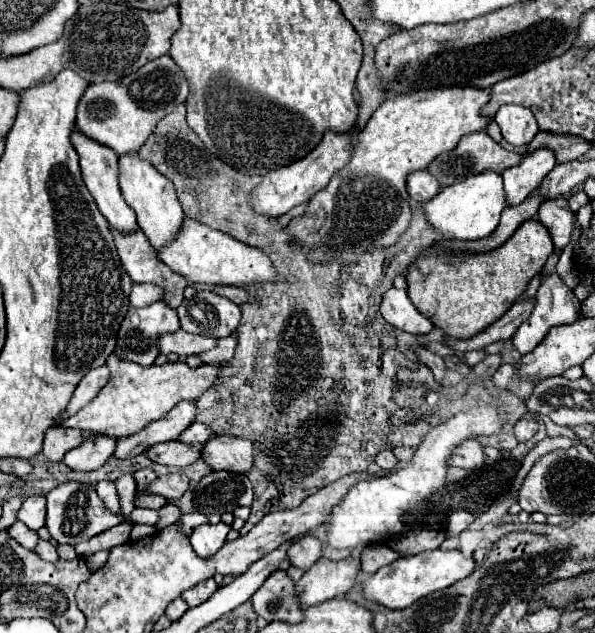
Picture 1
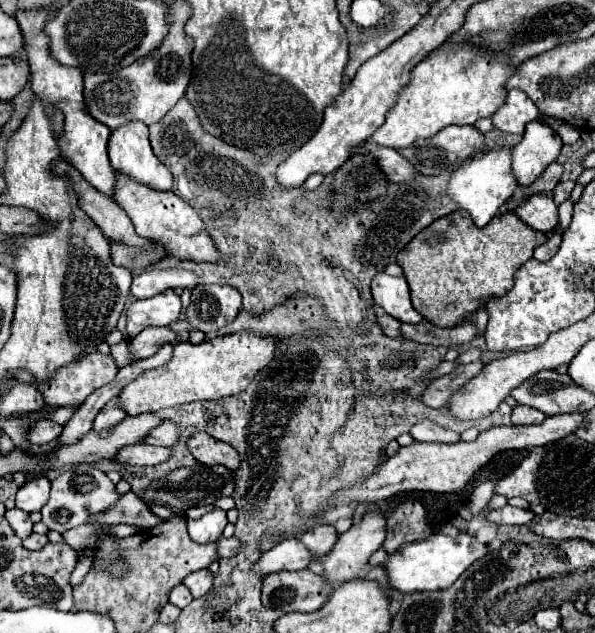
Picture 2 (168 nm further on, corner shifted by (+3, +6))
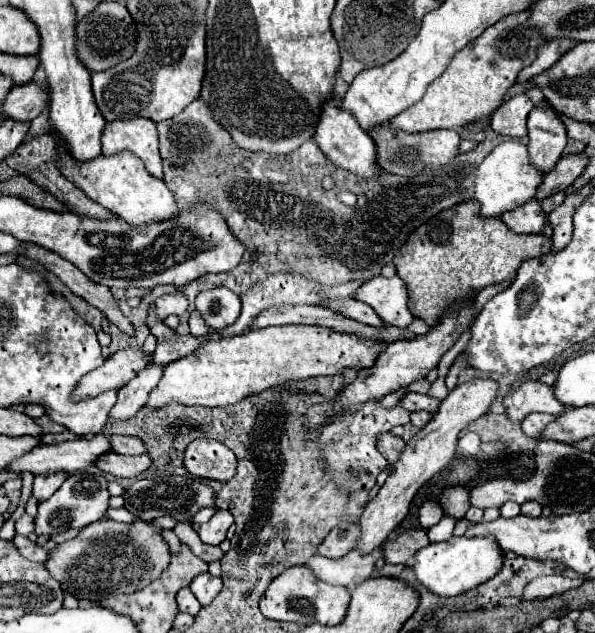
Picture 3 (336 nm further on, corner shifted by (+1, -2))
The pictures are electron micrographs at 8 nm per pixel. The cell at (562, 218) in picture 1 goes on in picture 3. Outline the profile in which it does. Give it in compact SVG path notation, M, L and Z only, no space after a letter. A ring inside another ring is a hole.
M531 200L517 210L501 214L501 220L517 234L541 234L547 224L547 214L537 200Z

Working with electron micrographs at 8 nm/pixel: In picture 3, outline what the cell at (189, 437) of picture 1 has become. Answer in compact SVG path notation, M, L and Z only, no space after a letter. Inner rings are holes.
M113 436L113 452L119 454L145 454L145 442L137 436Z

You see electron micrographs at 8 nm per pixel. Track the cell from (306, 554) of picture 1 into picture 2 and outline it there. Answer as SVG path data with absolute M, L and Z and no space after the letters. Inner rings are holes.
M323 524L323 526L315 526L309 532L305 532L301 536L301 542L307 548L311 548L311 552L315 552L315 554L327 554L335 546L337 538L339 538L339 534L337 534L335 526Z

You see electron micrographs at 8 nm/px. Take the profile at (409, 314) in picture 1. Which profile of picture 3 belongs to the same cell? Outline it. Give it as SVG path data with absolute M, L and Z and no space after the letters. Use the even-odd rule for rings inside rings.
M377 276L357 290L357 300L369 304L387 326L407 328L413 322L413 314L407 308L407 286L397 278Z

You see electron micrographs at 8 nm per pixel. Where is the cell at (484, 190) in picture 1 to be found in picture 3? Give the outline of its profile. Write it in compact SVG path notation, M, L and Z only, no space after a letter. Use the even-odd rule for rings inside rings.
M509 140L509 142L501 142L499 146L495 146L485 160L477 166L475 172L475 200L481 204L481 218L497 218L501 216L501 212L509 212L519 208L521 204L529 202L535 196L537 186L543 180L543 174L539 174L527 158L527 146L517 142L517 140Z

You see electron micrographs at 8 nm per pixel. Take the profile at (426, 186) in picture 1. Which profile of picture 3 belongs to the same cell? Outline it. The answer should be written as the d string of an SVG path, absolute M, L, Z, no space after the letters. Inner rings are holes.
M331 98L327 100L327 106L321 112L321 120L317 124L317 132L315 132L315 140L319 144L319 148L323 150L323 154L339 168L359 174L361 178L375 178L381 174L381 168L377 164L377 146L373 142L373 138L365 132L361 132L361 128L357 128L357 122L349 116L349 112L341 112L339 104Z

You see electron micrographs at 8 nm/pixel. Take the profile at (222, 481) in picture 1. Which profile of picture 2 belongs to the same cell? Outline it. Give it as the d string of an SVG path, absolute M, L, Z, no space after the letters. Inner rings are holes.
M195 464L195 466L171 470L163 480L163 488L161 488L161 478L153 480L143 490L143 500L145 500L147 506L165 504L165 506L173 506L177 510L189 510L189 508L195 508L195 506L211 506L219 496L231 496L233 488L235 488L233 474L225 466Z

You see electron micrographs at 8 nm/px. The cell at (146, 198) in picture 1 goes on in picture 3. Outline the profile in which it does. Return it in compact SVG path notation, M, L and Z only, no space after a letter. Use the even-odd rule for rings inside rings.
M131 118L115 120L105 126L103 132L103 156L113 156L119 152L131 152L145 164L147 172L153 178L163 180L161 156L157 148L157 130L151 120Z

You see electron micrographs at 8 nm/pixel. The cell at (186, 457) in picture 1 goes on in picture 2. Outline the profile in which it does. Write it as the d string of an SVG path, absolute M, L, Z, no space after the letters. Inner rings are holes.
M133 444L133 446L127 446L127 448L121 448L117 452L117 462L121 464L141 464L141 466L153 466L153 464L159 464L159 462L165 462L167 458L171 456L171 450L169 448L161 448L161 446L149 446L149 444Z

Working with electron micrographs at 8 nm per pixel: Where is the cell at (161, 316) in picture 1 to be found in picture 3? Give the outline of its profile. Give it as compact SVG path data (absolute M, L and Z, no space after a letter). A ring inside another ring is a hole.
M177 292L177 294L165 294L165 296L161 296L161 298L155 300L155 316L161 322L167 316L171 316L171 314L181 316L187 310L187 304L189 302L187 302L187 298L181 292Z

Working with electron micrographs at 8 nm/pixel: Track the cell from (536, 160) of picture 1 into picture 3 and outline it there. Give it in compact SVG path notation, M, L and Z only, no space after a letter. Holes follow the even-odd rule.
M547 106L533 108L527 120L527 130L529 130L527 150L531 166L541 174L547 174L557 164L567 144L565 126L557 118L557 112L551 106Z

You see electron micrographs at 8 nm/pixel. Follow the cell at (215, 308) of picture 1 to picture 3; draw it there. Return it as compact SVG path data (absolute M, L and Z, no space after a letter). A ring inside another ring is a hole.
M227 288L205 290L195 298L195 306L211 330L231 326L241 312L241 300Z

